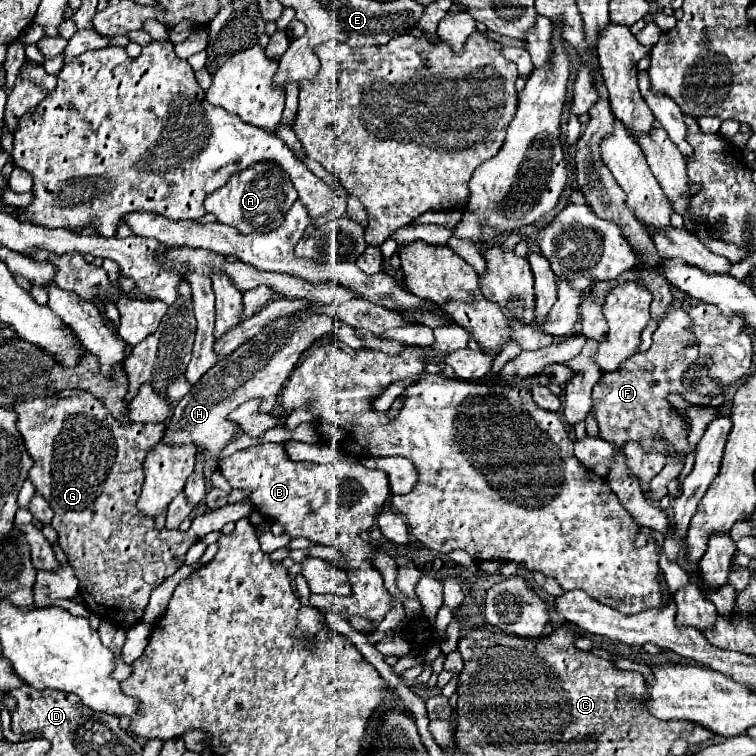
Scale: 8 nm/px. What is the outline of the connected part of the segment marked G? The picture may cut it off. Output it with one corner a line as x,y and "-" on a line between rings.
76,390
68,396
30,398
26,402
18,402
14,408
18,412
18,430
24,438
30,458
34,460
28,478
36,492
40,492
40,496
44,496
44,500
48,500
50,508
54,510
52,528
58,532
60,548
68,556
68,564
76,570
76,578
80,580
80,596
92,614
112,620
122,628
130,628
140,622
150,592
182,566
184,554
196,540
200,540
206,532
220,530
226,522
238,522
252,512
250,500
242,500
194,518
188,532
166,528
156,530
154,520
138,512
136,500
144,484
146,452
150,452
160,442
164,424
122,426
104,408
104,402
92,396
88,390

